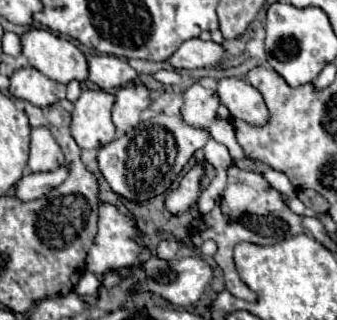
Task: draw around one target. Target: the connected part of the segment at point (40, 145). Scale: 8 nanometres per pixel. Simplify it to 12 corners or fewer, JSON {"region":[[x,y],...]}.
{"region":[[46,127],[32,129],[28,169],[52,171],[64,153]]}

